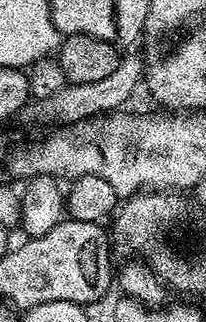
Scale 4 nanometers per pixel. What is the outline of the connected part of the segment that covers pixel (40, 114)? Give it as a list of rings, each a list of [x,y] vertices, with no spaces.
[[[124,56],[119,62],[117,71],[113,71],[113,75],[100,79],[98,83],[77,83],[76,85],[68,83],[61,91],[57,91],[57,95],[49,95],[49,99],[32,100],[19,112],[18,120],[20,122],[40,121],[43,125],[51,125],[47,127],[75,127],[80,123],[88,122],[96,115],[114,114],[122,110],[119,108],[130,99],[131,92],[138,85],[140,88],[144,77],[145,64],[143,65],[142,59]]]

